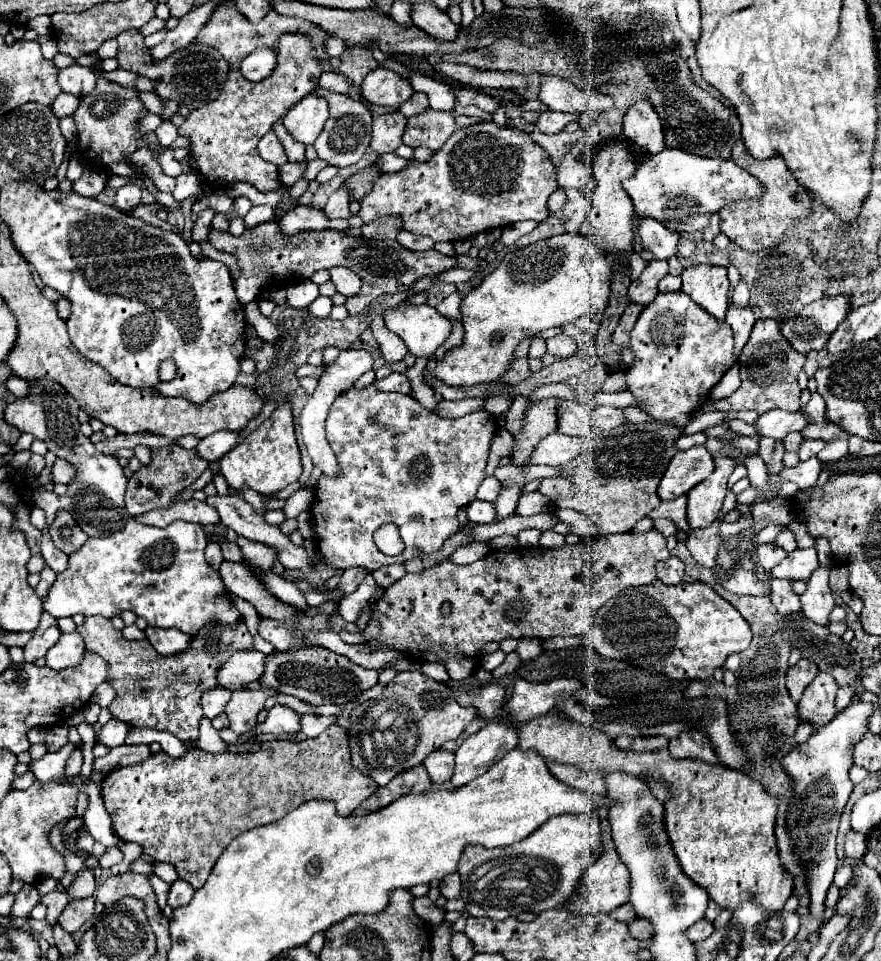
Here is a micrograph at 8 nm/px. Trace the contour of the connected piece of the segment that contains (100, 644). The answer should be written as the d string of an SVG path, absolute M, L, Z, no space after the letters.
M88 616L82 626L78 626L86 642L86 650L100 654L104 660L108 656L116 656L110 660L110 682L118 690L112 700L112 712L116 718L138 726L138 728L154 728L172 732L180 740L198 738L198 724L202 718L200 694L206 688L214 688L216 668L228 660L228 656L236 650L252 650L252 636L244 624L234 628L232 632L220 632L220 628L204 628L200 636L194 638L192 648L188 652L180 652L180 656L168 658L160 656L148 640L130 642L122 638L120 630L114 630L108 618L104 616Z

